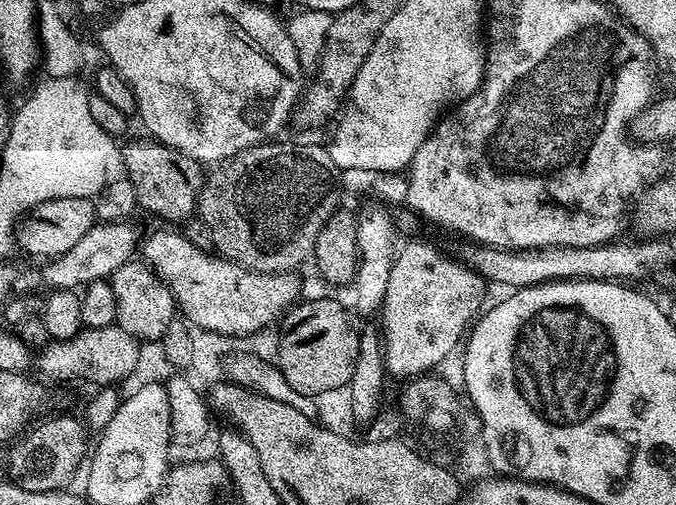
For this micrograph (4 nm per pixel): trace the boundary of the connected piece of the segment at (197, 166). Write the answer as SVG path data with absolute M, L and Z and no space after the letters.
M143 139L132 140L124 148L123 175L134 186L137 205L164 220L187 221L196 212L205 169L199 160L182 154L182 150L174 150L160 140Z

